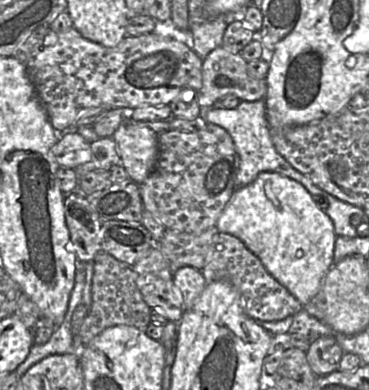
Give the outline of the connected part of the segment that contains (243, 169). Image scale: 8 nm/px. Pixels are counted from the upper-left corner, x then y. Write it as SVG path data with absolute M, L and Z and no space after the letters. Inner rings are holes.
M263 99L256 101L240 101L234 109L211 107L203 111L207 123L215 124L225 129L231 136L239 155L239 167L236 176L236 188L244 187L255 180L259 173L264 171L277 172L302 184L312 196L322 196L326 193L313 182L297 171L281 156L274 147L270 135L270 127L266 119L266 107Z

